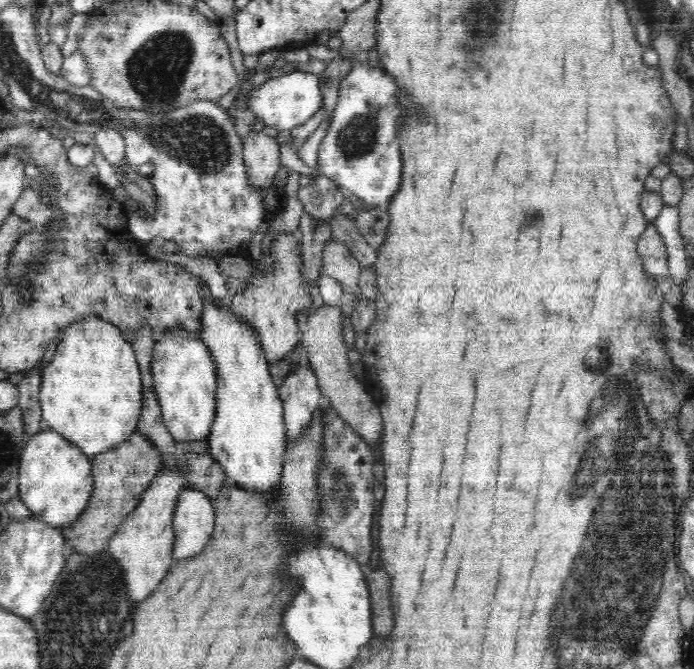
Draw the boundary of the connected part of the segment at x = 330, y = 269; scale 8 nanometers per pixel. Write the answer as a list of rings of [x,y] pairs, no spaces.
[[[330,240],[323,250],[323,272],[335,278],[344,292],[355,295],[359,290],[358,280],[361,272],[359,260],[348,247],[340,241]]]

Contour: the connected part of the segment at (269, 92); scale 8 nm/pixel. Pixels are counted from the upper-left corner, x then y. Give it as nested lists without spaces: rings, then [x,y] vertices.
[[[292,71],[284,74],[282,80],[272,80],[268,86],[252,92],[250,109],[256,118],[263,119],[264,126],[271,126],[278,131],[292,130],[310,120],[323,106],[323,96],[318,75],[305,71]]]

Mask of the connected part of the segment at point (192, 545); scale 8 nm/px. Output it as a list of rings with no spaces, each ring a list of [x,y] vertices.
[[[185,485],[181,488],[175,499],[173,506],[173,530],[174,530],[174,552],[172,552],[172,560],[176,562],[176,558],[190,558],[192,554],[200,554],[200,550],[204,550],[204,542],[208,542],[212,528],[214,528],[214,508],[212,508],[212,500],[199,490],[190,488]]]

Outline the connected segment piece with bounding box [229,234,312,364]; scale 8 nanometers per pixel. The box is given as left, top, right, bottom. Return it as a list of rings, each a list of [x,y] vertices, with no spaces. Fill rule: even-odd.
[[[288,234],[288,236],[278,236],[272,244],[272,250],[268,252],[266,262],[276,266],[276,276],[266,276],[266,278],[256,278],[252,280],[252,286],[242,292],[235,294],[233,301],[229,304],[236,312],[244,315],[246,321],[254,327],[260,341],[262,349],[267,355],[269,364],[278,362],[286,356],[298,344],[298,324],[296,324],[296,314],[300,310],[308,312],[312,308],[312,301],[304,288],[303,261],[300,256],[300,242]],[[300,256],[300,258],[298,258]]]

